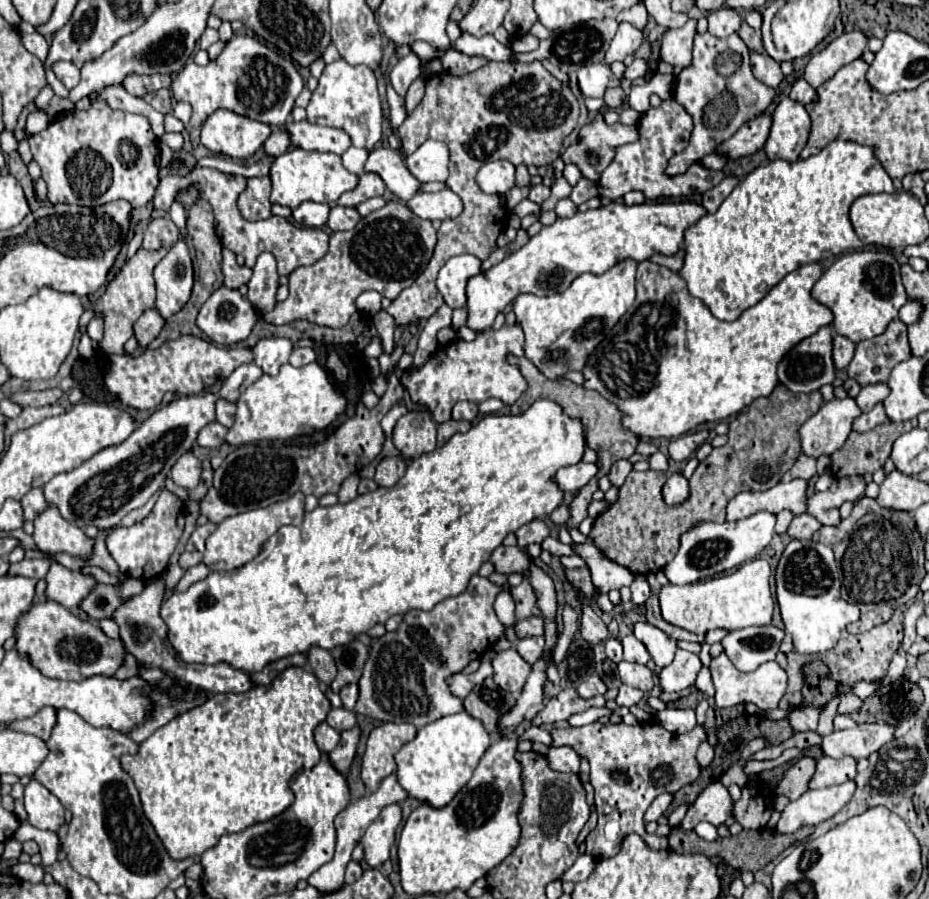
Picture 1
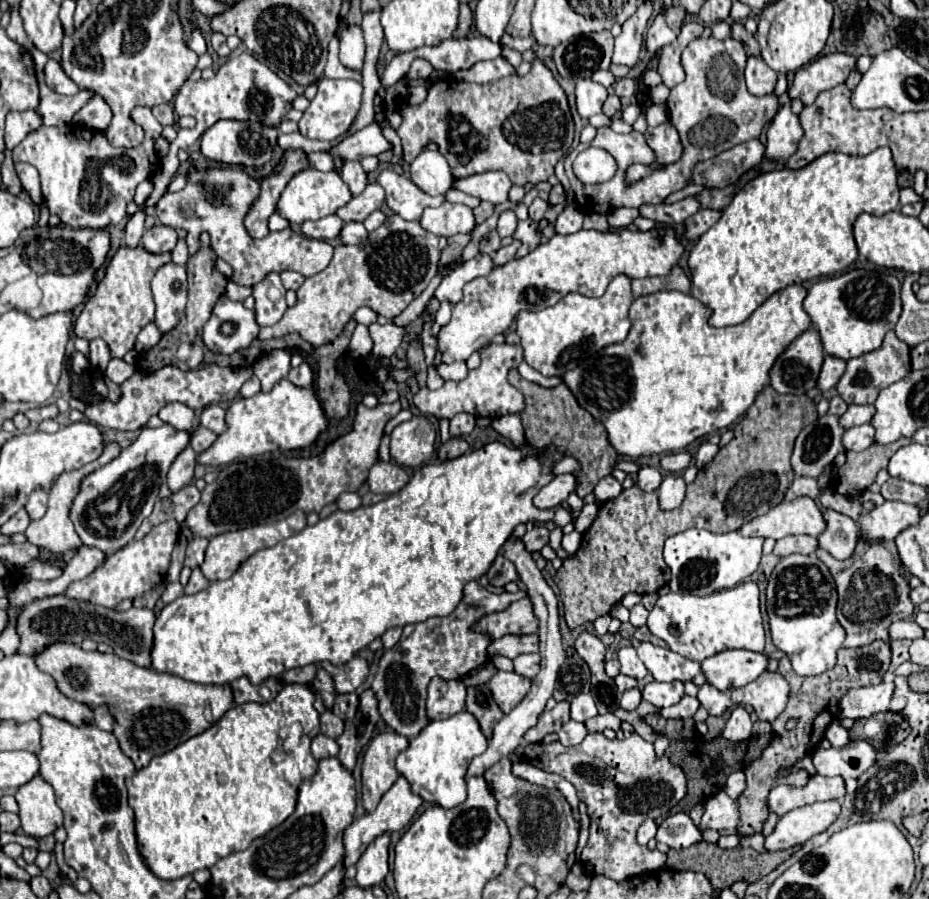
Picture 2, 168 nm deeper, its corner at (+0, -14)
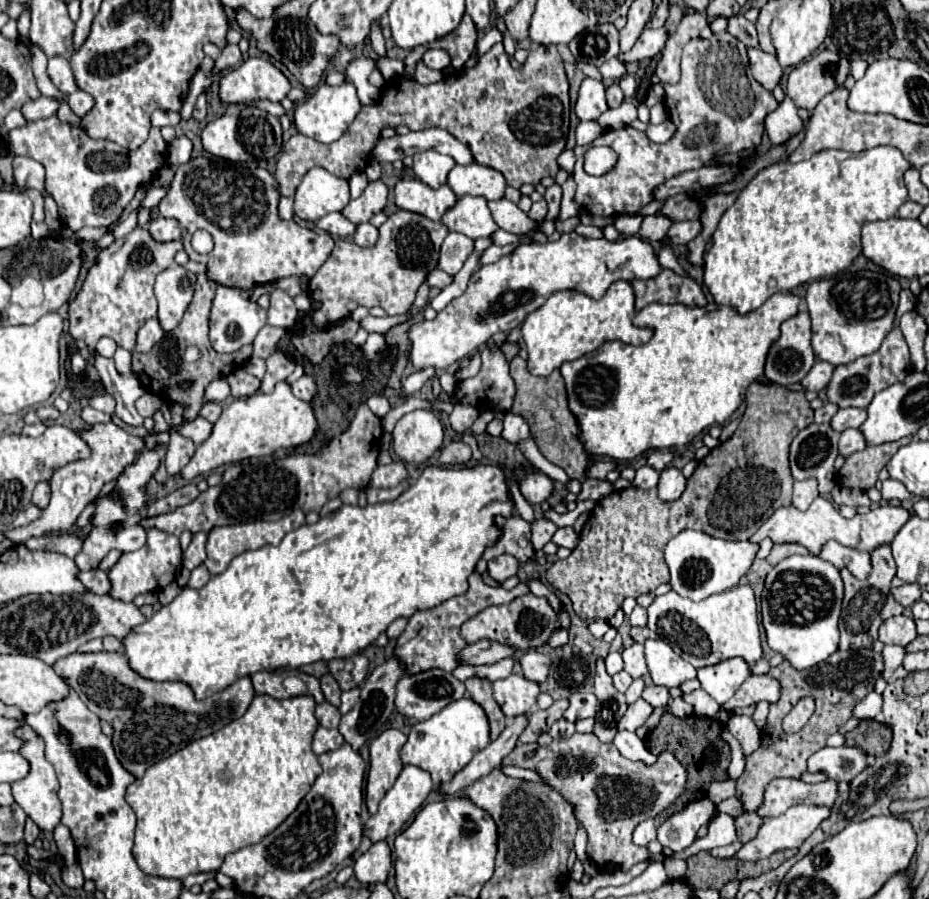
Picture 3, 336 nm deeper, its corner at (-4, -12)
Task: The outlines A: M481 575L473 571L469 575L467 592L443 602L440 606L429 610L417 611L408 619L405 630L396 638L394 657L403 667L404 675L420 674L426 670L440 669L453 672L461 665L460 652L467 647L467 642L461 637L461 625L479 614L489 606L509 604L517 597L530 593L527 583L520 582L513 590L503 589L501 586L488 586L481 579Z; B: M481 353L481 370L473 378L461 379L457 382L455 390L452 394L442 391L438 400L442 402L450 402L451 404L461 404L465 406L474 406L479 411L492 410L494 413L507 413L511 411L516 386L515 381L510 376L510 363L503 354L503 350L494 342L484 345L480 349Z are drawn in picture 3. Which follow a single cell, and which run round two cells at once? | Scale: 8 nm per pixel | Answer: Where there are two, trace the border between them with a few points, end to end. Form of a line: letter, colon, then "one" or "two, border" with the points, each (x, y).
A: one
B: one

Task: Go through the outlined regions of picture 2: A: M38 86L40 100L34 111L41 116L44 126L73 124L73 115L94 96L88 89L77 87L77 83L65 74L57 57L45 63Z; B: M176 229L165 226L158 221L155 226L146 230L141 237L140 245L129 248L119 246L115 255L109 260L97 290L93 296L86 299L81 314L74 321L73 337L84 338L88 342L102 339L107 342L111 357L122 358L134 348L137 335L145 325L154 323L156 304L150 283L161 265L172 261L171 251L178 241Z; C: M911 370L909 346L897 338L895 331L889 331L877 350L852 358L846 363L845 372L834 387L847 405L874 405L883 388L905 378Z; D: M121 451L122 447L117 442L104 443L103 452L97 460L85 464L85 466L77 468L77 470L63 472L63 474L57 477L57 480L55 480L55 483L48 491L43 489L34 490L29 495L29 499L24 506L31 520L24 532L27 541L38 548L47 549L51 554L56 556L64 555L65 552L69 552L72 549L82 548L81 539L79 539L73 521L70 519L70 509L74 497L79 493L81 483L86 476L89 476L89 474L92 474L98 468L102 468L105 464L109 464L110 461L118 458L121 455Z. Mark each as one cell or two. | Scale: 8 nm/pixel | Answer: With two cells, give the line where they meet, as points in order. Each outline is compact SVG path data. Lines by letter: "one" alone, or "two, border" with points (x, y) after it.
A: two, border (42, 76), (43, 80), (52, 89), (61, 94), (72, 95), (80, 89)
B: two, border (140, 245), (153, 253), (164, 251), (169, 253)
C: one
D: two, border (48, 491), (44, 514), (31, 521)

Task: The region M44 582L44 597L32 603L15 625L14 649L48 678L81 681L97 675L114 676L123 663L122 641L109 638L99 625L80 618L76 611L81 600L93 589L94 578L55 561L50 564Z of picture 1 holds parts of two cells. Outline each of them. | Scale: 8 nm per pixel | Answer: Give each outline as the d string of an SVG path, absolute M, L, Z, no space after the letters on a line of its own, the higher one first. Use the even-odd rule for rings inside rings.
M57 561L50 564L44 582L43 598L51 599L72 611L78 609L79 603L91 592L95 583L92 576L65 568Z
M41 598L21 614L14 628L14 649L48 678L81 681L92 676L114 676L123 663L122 641L109 638L99 625L80 618L51 599Z

